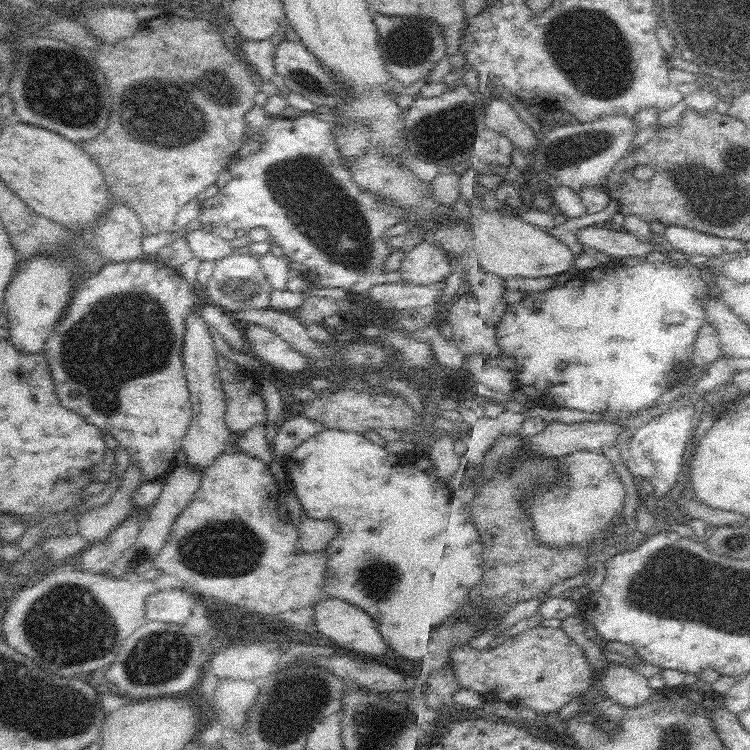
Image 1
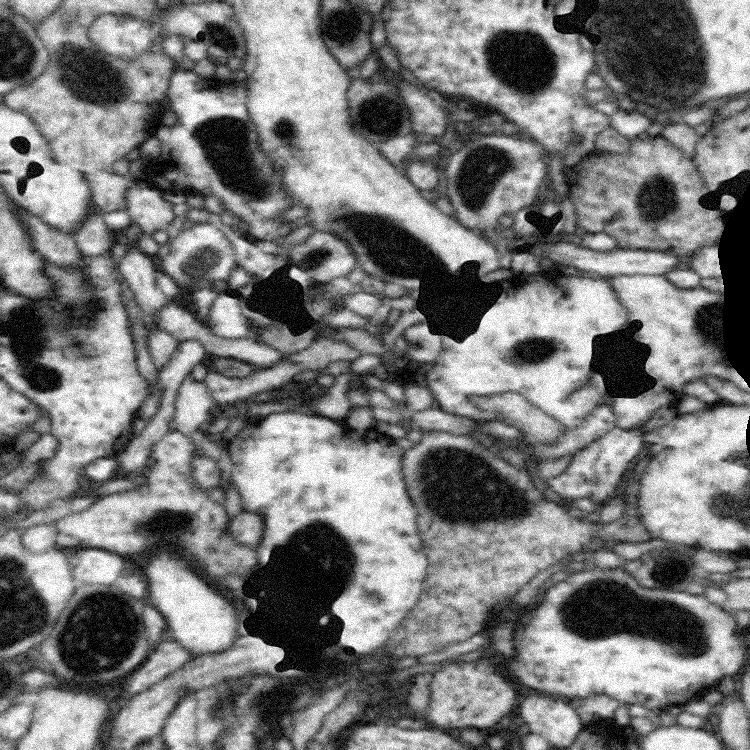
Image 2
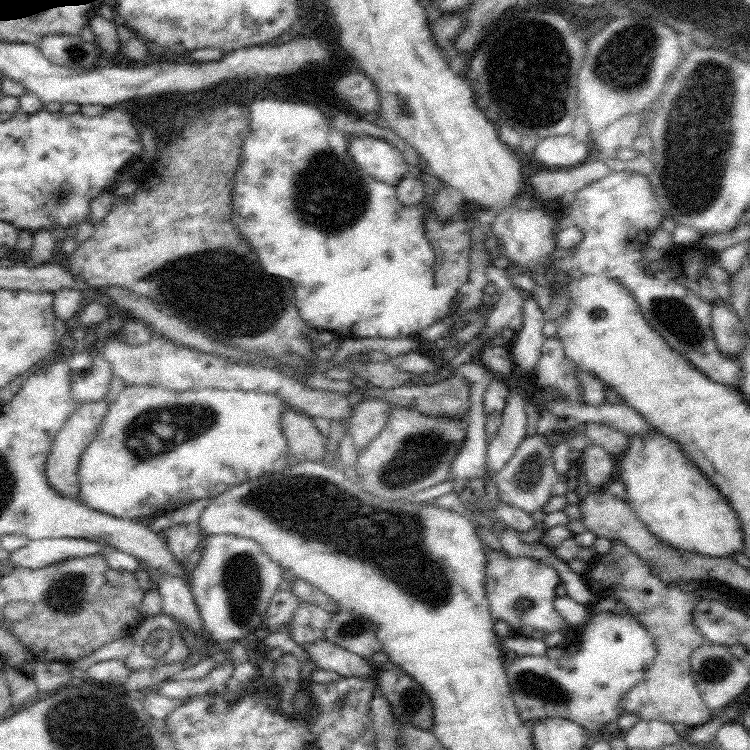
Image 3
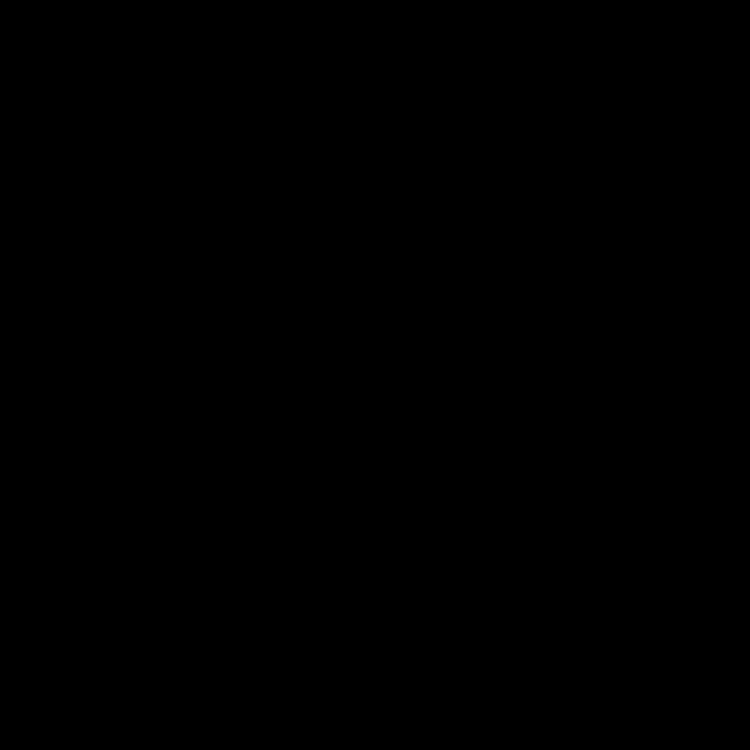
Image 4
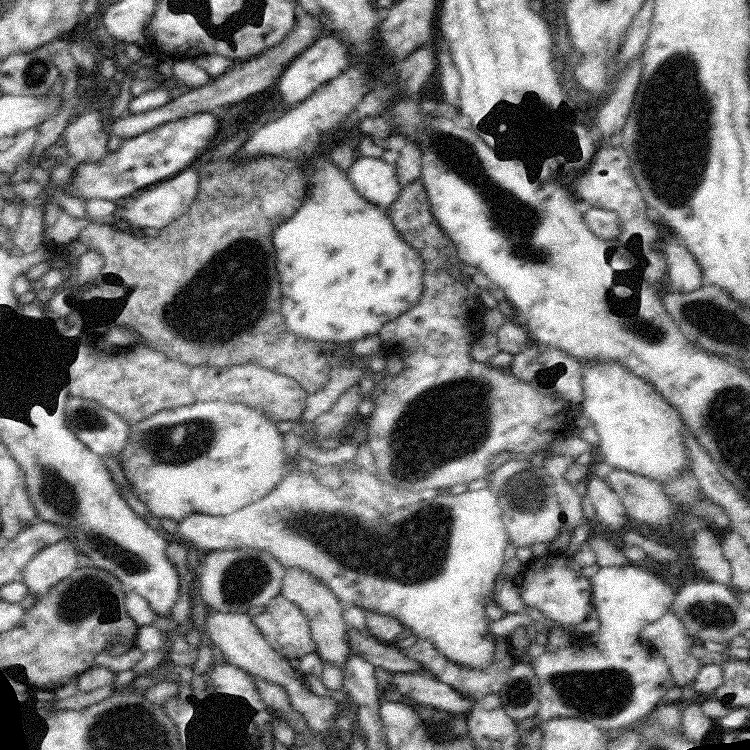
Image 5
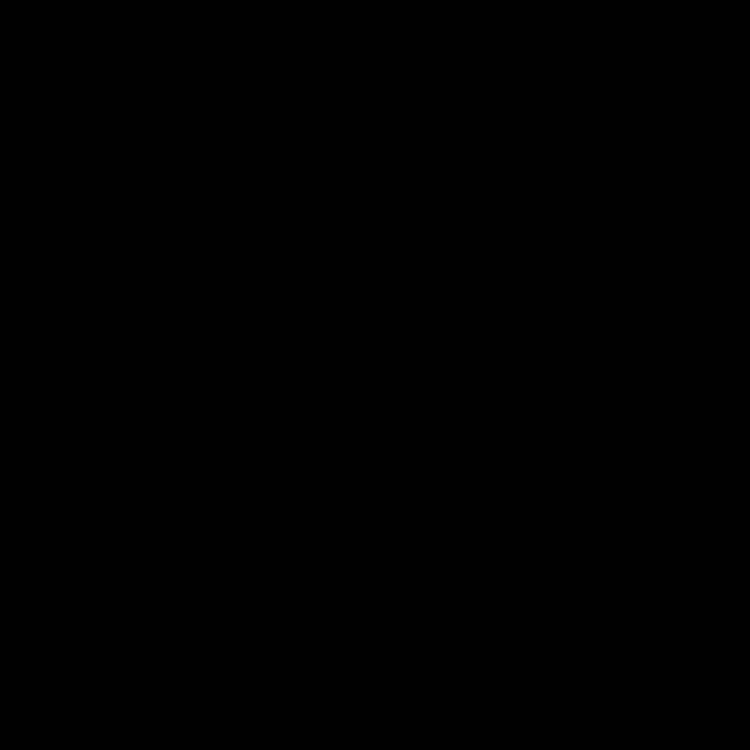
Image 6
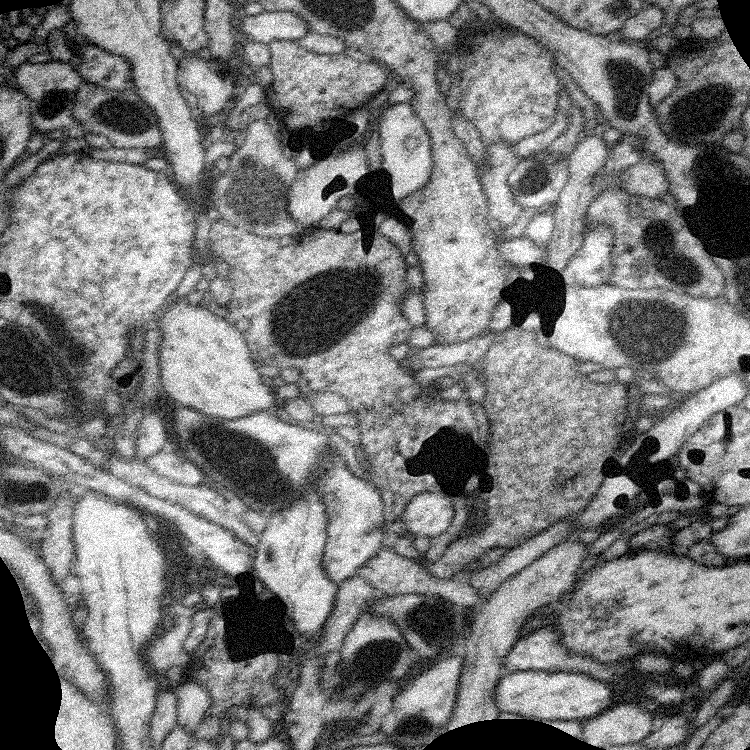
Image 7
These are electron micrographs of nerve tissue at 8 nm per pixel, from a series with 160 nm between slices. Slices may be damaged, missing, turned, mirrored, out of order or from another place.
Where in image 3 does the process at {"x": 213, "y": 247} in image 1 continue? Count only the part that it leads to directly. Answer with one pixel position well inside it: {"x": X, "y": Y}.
{"x": 718, "y": 578}

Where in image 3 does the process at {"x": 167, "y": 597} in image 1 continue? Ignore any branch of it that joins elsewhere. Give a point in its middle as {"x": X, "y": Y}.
{"x": 563, "y": 151}

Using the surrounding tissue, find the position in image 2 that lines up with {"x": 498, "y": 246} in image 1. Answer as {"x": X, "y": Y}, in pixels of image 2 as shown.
{"x": 420, "y": 254}

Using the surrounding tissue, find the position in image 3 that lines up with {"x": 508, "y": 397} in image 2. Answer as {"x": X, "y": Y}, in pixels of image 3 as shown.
{"x": 200, "y": 390}

